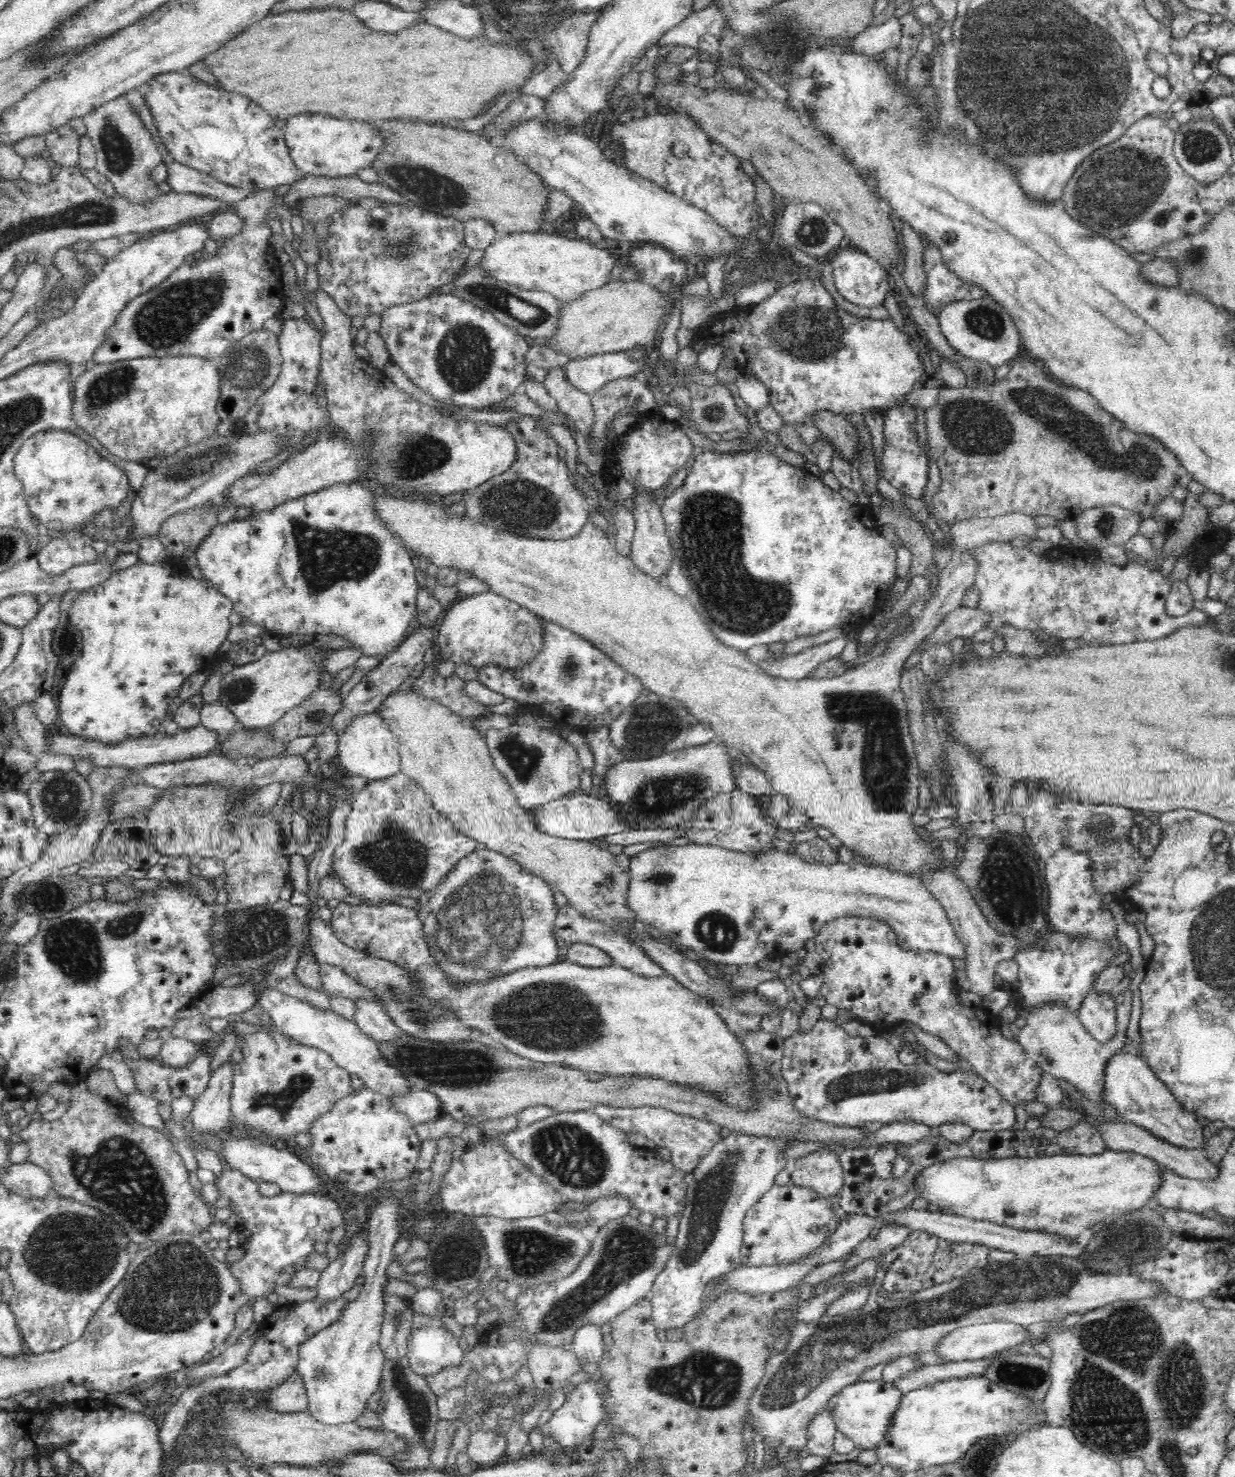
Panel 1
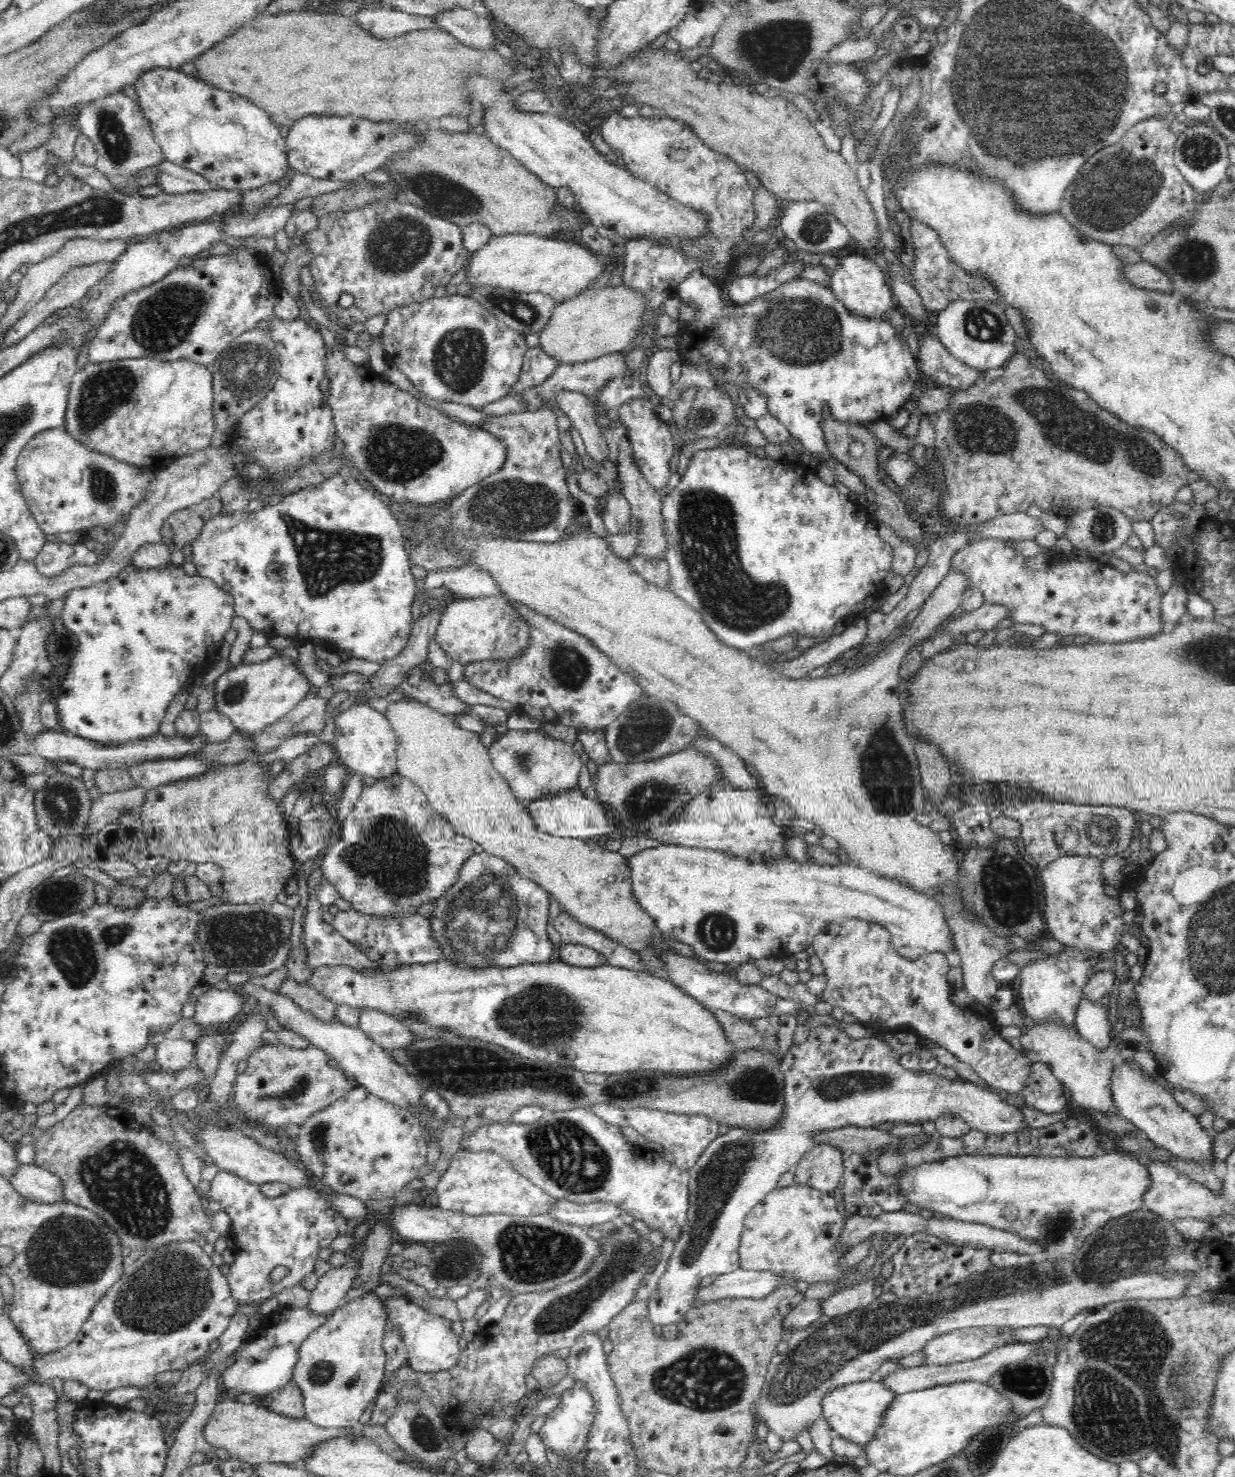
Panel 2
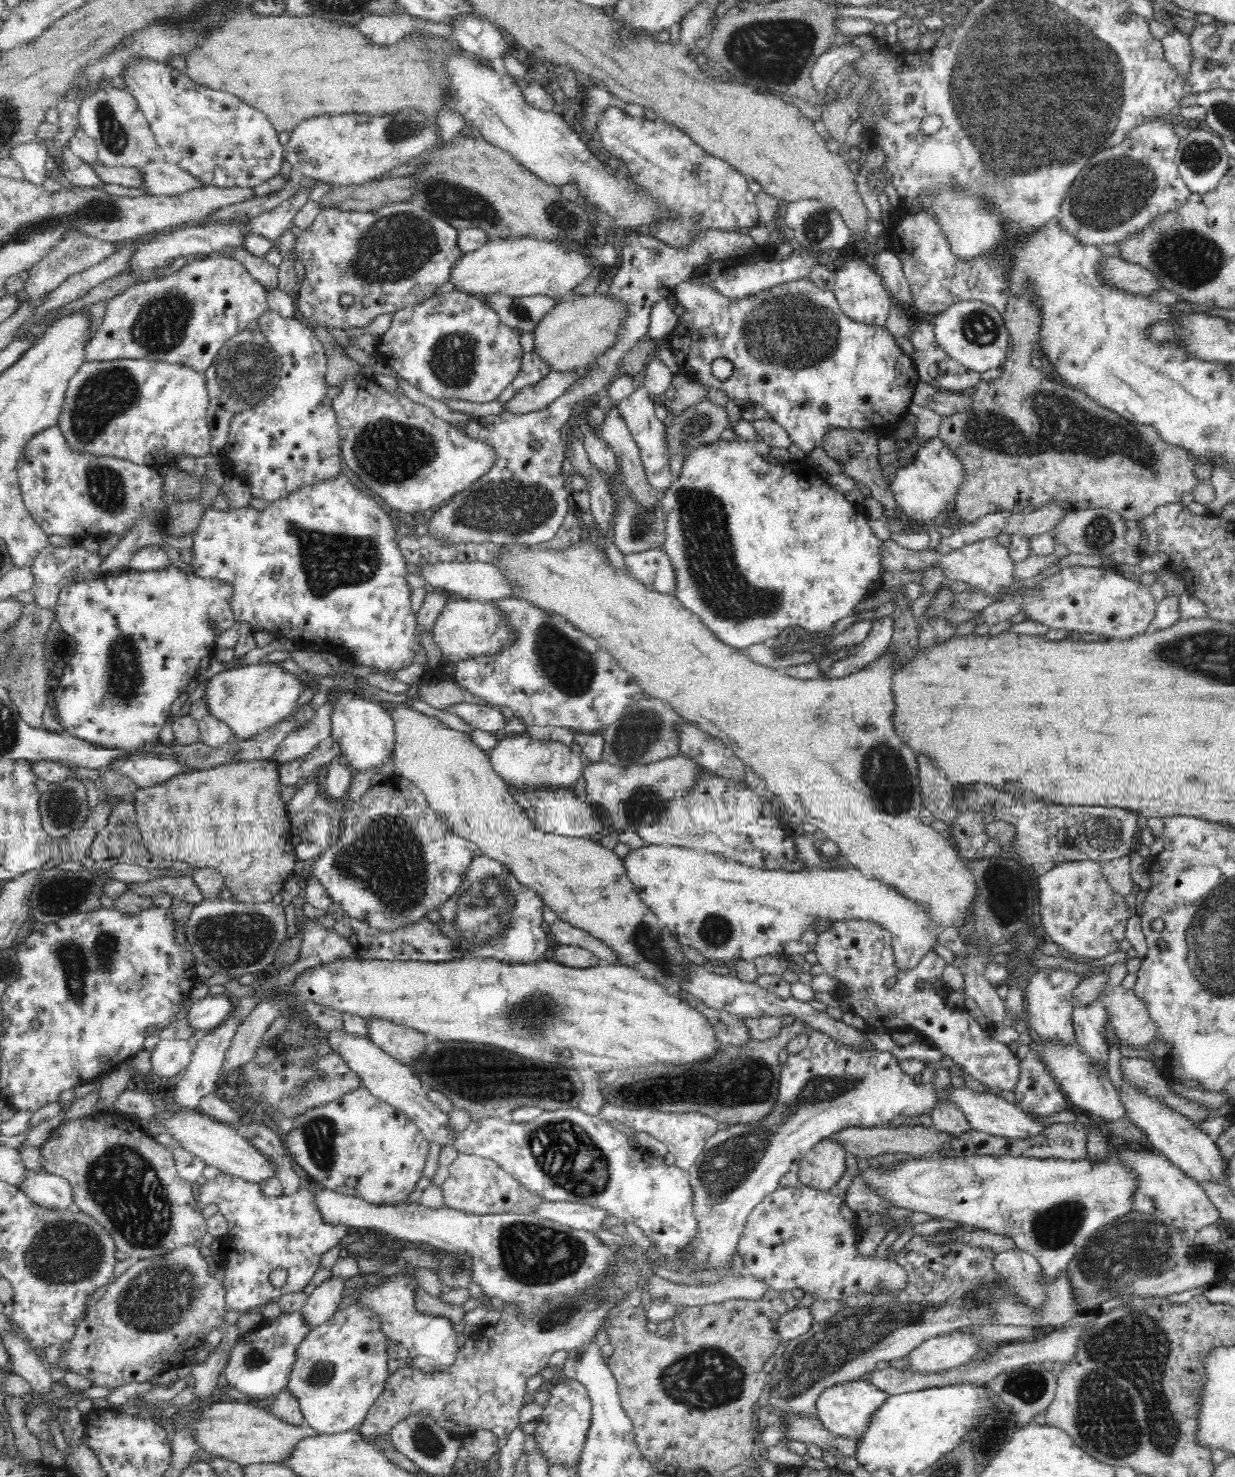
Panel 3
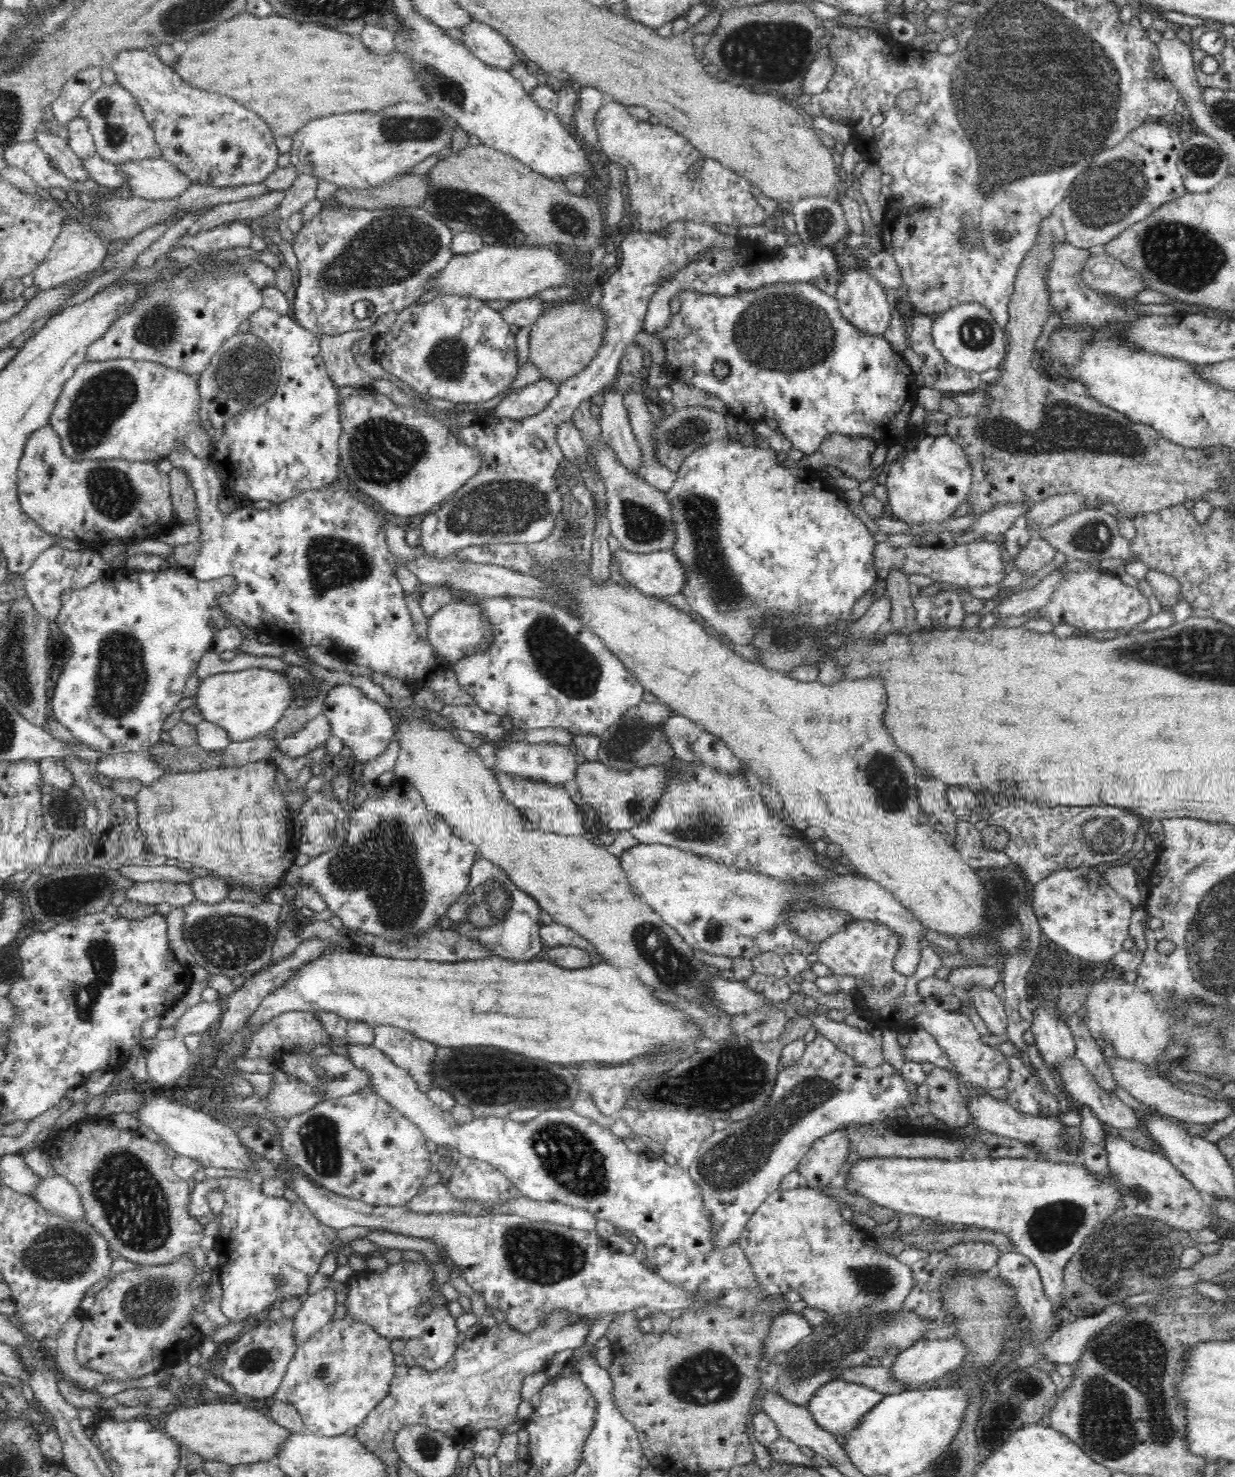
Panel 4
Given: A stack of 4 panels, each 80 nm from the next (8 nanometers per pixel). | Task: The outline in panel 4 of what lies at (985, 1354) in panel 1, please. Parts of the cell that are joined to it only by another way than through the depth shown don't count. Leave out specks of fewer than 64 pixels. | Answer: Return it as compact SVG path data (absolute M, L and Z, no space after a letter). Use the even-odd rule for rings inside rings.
M954 1336L950 1339L927 1340L916 1342L914 1346L904 1350L902 1354L896 1356L896 1362L892 1364L892 1373L899 1382L903 1382L905 1386L913 1384L915 1387L926 1387L927 1384L933 1385L933 1382L942 1380L946 1374L950 1374L958 1369L968 1356L968 1345L962 1341L960 1337Z

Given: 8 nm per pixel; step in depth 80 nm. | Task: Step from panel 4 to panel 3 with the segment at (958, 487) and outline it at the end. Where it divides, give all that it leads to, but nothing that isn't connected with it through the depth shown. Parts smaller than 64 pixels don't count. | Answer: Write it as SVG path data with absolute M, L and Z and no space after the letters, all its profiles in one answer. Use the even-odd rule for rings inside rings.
M936 436L921 444L913 463L899 468L889 486L909 520L924 523L942 517L949 509L962 477L961 464Z

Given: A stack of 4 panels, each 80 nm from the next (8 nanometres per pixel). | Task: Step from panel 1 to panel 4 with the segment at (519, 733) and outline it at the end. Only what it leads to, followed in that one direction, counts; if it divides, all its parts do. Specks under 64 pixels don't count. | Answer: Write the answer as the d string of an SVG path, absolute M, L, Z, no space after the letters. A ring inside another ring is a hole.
M524 740L502 741L501 745L502 748L496 752L496 762L492 767L495 772L501 772L505 776L524 778L532 782L546 782L550 785L562 786L576 778L576 771L579 770L578 760L576 760L576 754L572 752L569 745L546 742L528 744Z

